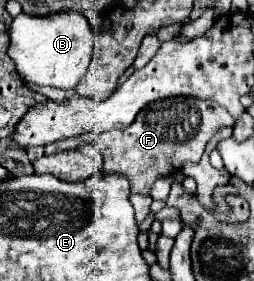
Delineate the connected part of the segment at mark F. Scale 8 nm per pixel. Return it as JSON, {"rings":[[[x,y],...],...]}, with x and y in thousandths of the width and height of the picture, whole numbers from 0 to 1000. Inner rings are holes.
{"rings":[[[728,342],[618,356],[539,406],[539,427],[484,463],[390,477],[374,520],[406,548],[413,619],[469,619],[516,648],[516,683],[587,690],[610,641],[697,612],[728,577],[783,577],[815,505],[878,448],[917,448],[925,427],[846,370]]]}

